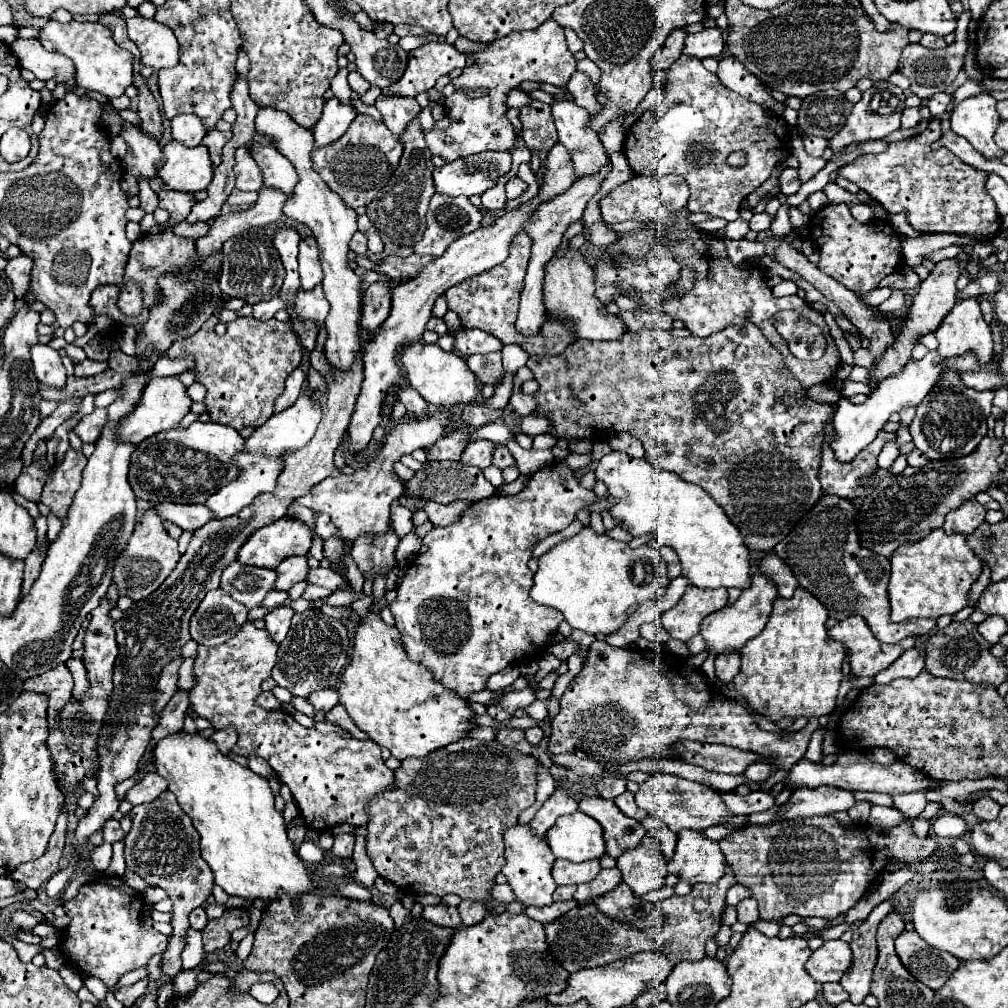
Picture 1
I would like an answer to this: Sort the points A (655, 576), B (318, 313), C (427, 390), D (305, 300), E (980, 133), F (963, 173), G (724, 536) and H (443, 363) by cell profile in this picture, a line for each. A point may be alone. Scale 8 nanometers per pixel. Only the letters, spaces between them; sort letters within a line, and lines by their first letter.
A
B D
C H
E
F
G

